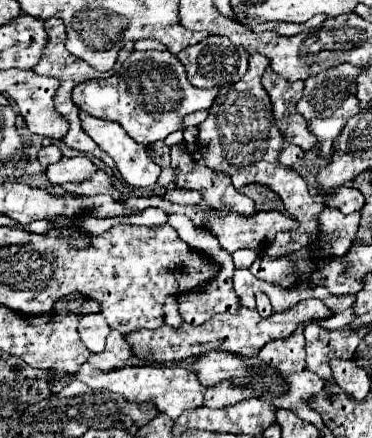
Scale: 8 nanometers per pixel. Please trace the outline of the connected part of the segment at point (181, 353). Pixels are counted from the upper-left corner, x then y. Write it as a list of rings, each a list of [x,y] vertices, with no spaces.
[[[319,299],[299,301],[291,309],[283,311],[283,313],[273,313],[271,317],[261,317],[257,309],[249,309],[245,305],[239,305],[235,315],[213,315],[207,323],[197,325],[197,327],[183,321],[179,327],[161,325],[155,331],[137,329],[137,331],[131,331],[129,335],[125,335],[125,341],[127,341],[127,345],[131,347],[131,353],[137,359],[147,359],[147,361],[155,361],[155,363],[181,361],[181,359],[189,359],[189,357],[197,357],[197,355],[207,353],[211,349],[227,351],[227,353],[239,355],[243,359],[249,359],[265,343],[269,343],[273,339],[281,339],[285,335],[291,335],[295,331],[297,323],[305,323],[305,321],[319,319],[319,317],[329,317],[329,315],[331,315],[331,311]]]

